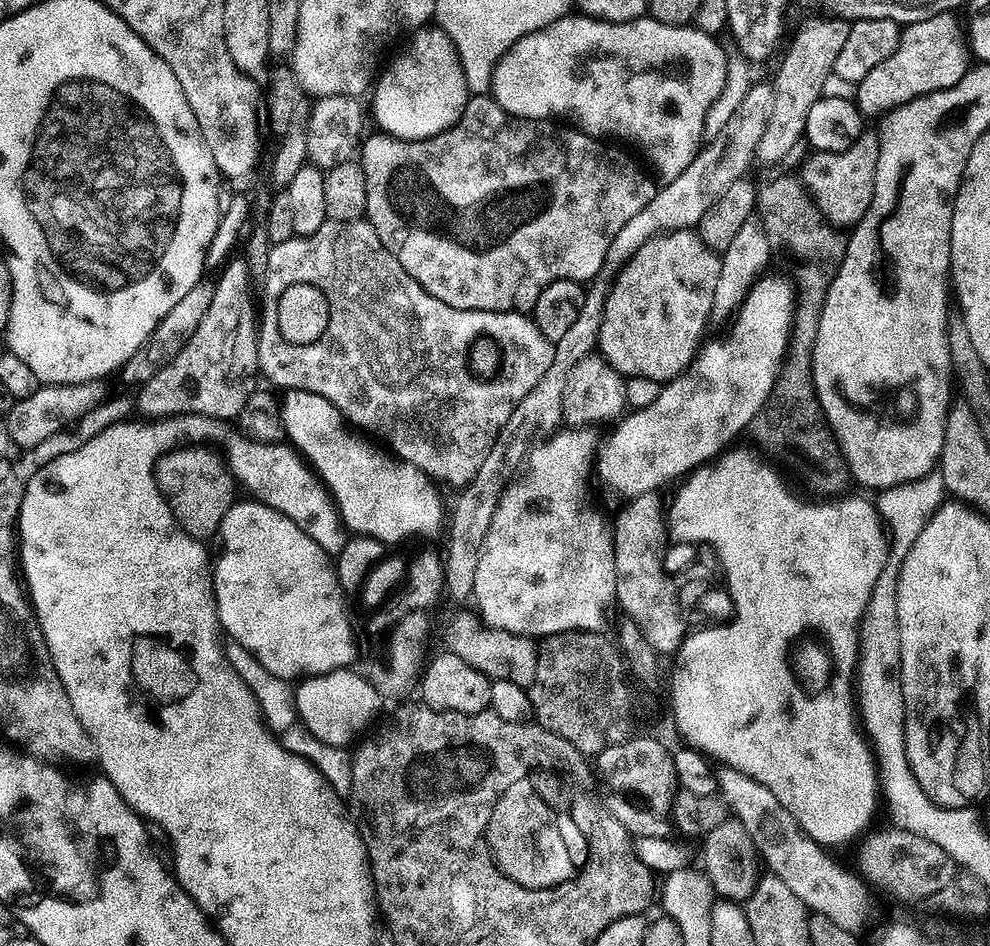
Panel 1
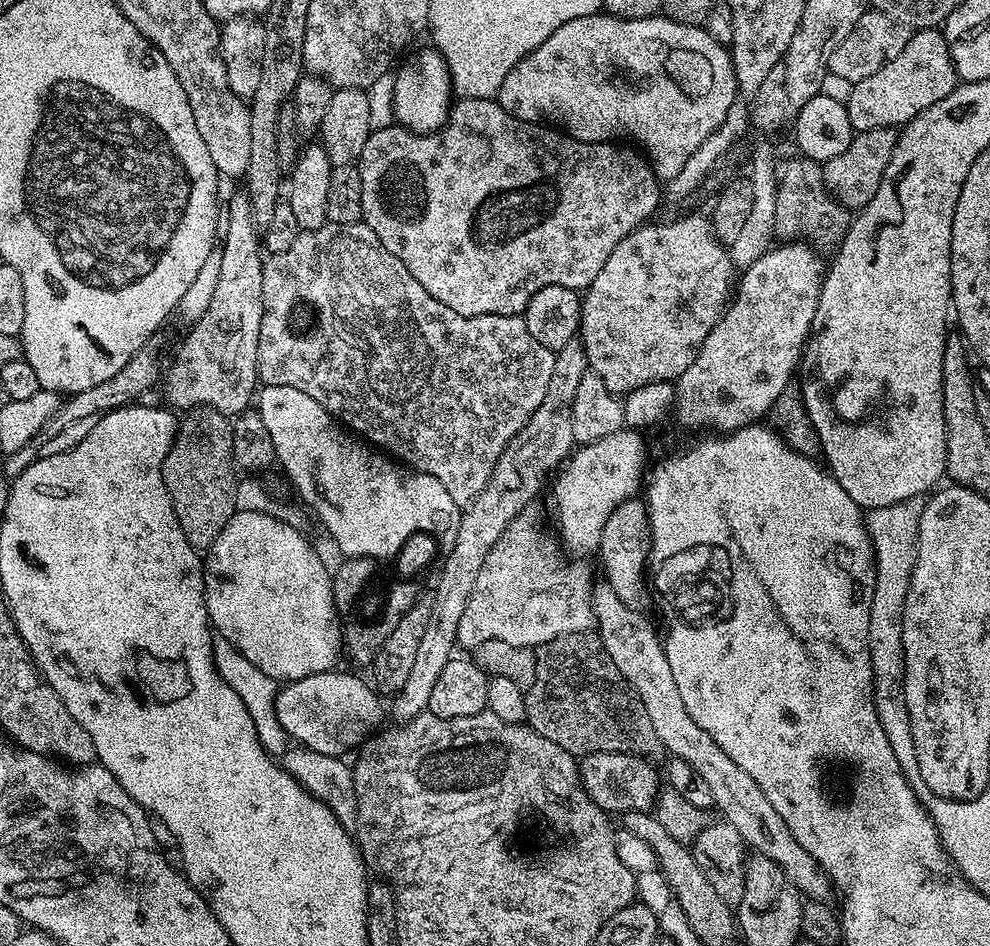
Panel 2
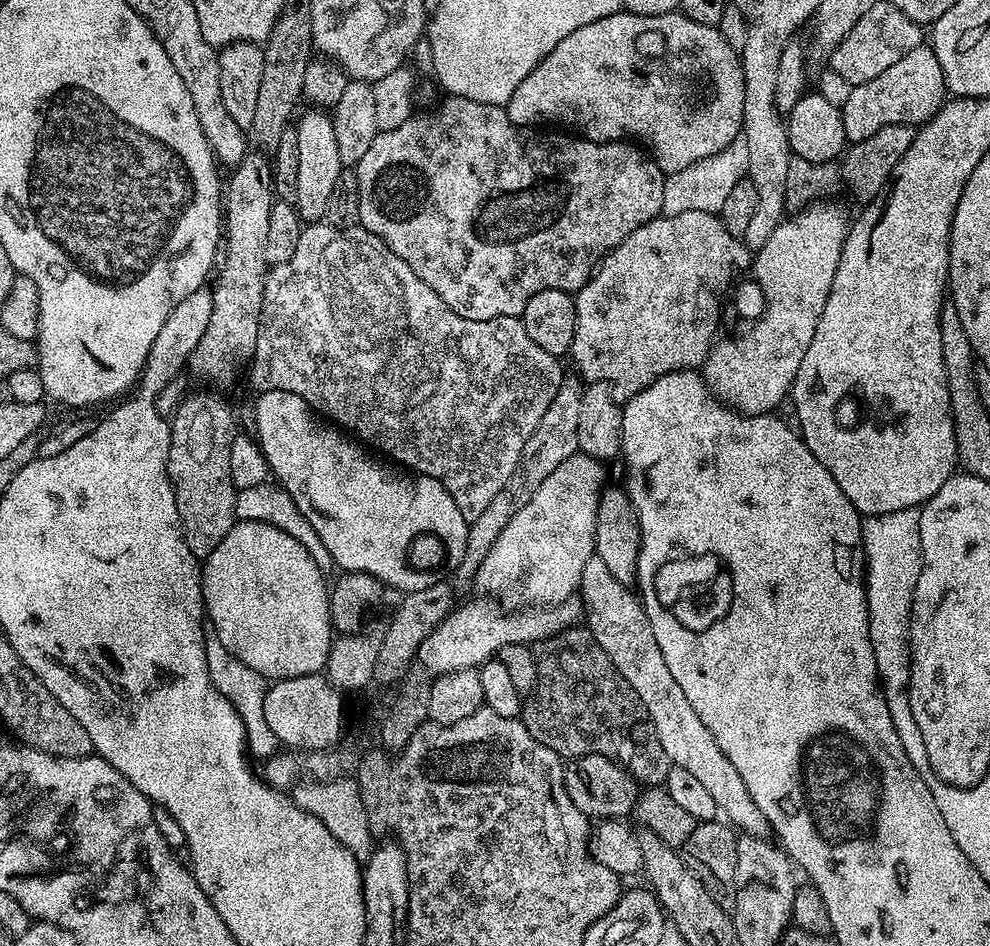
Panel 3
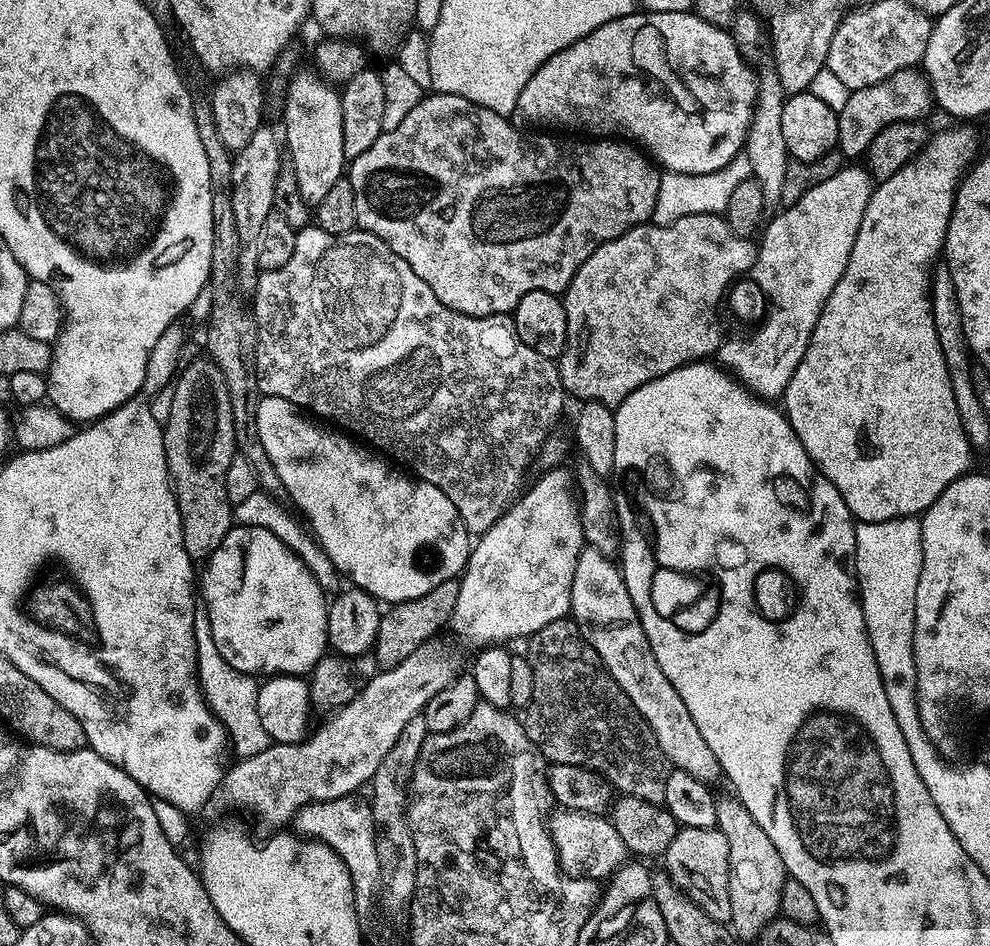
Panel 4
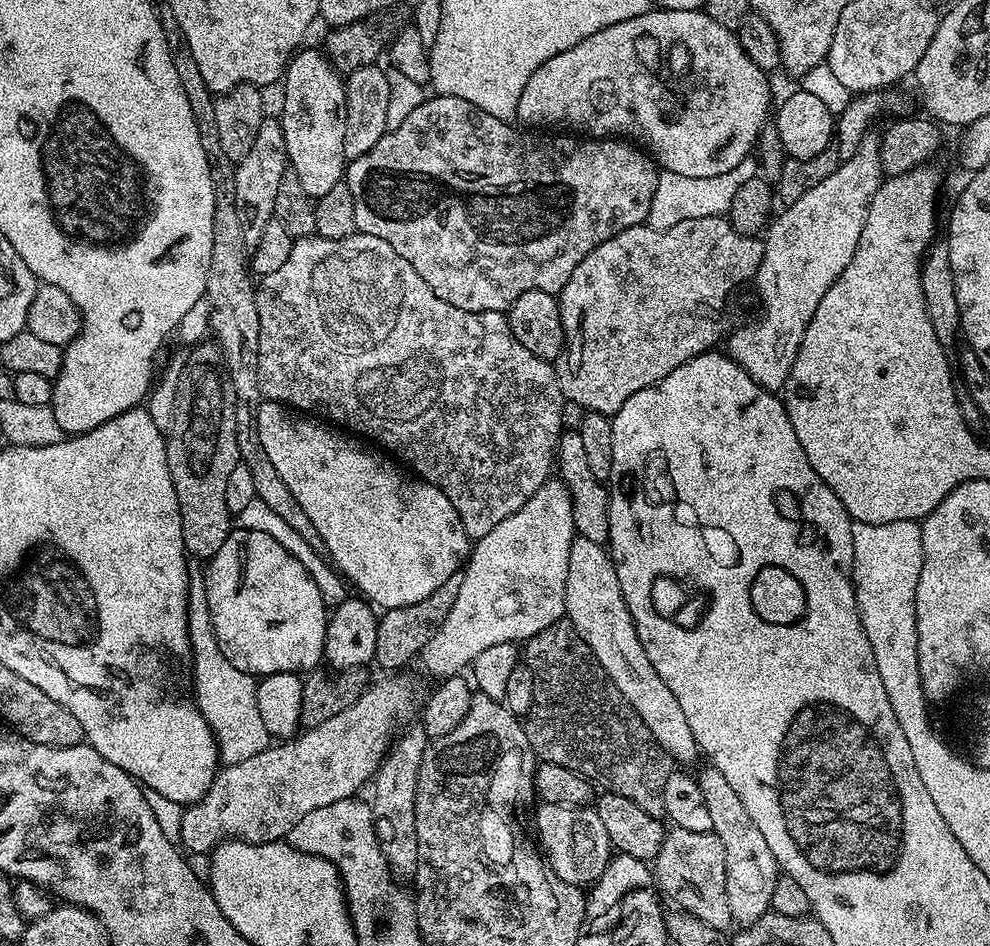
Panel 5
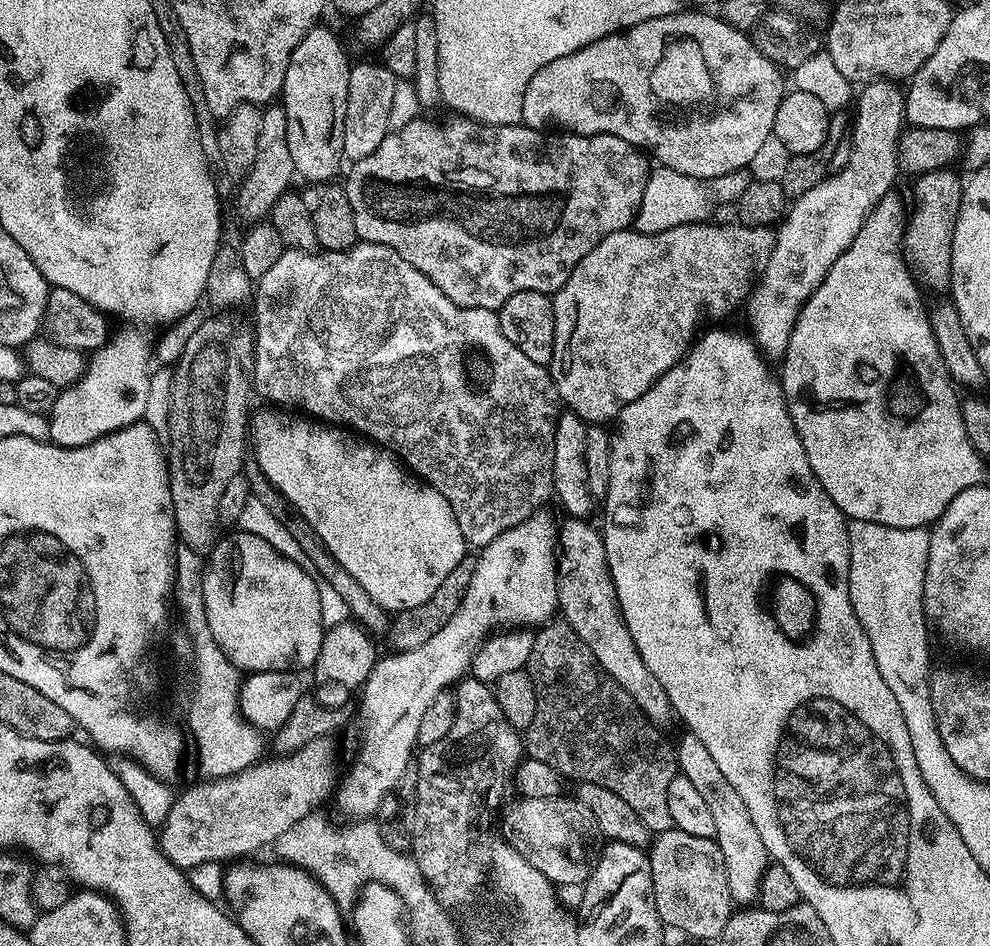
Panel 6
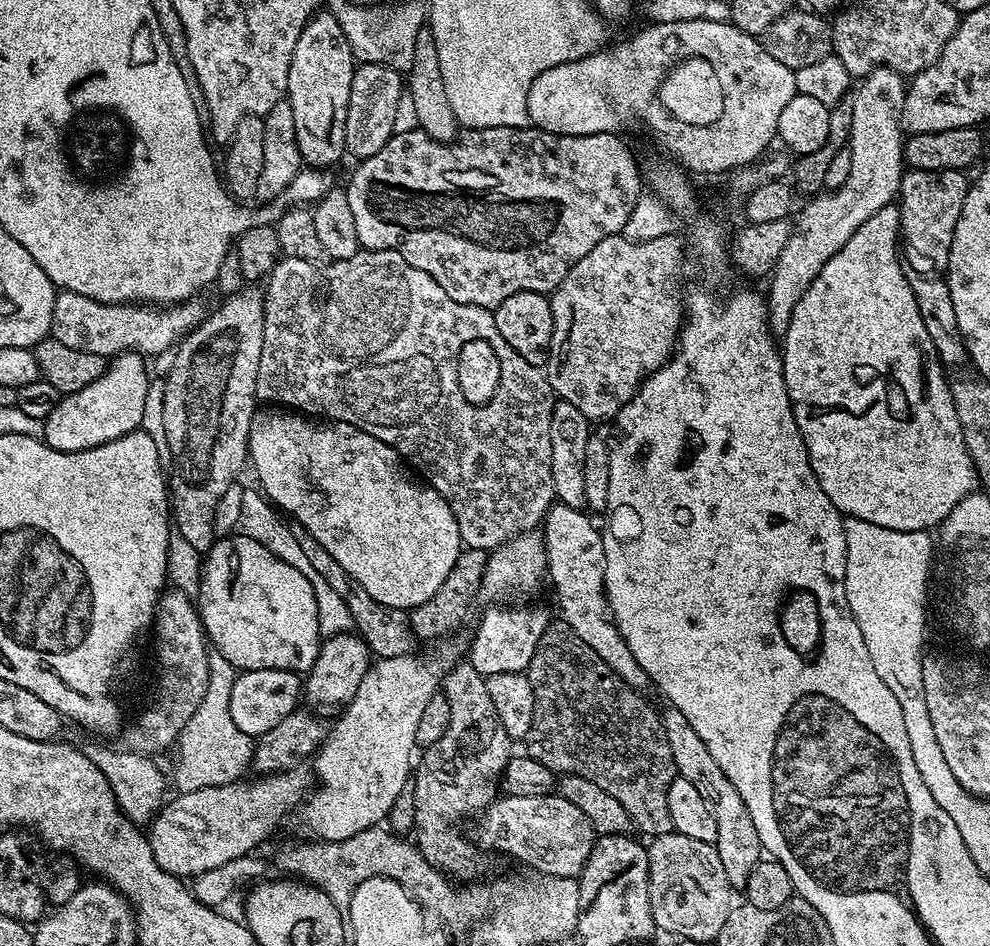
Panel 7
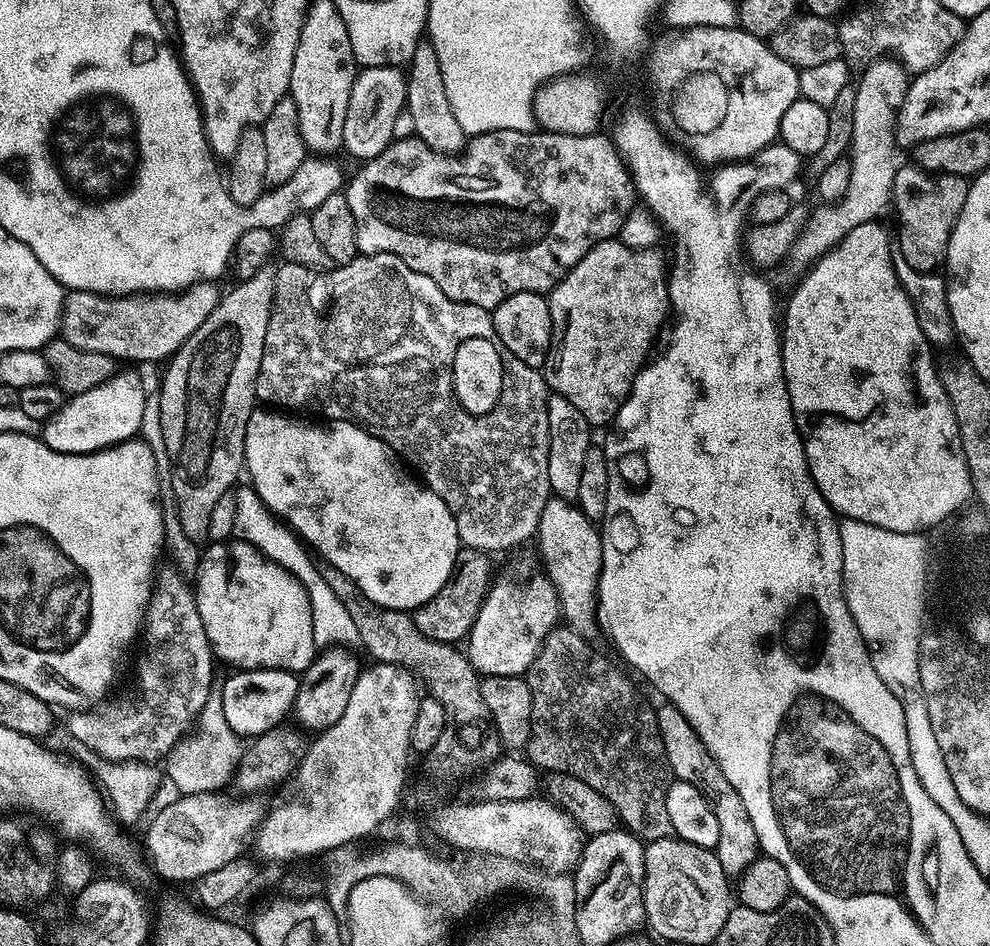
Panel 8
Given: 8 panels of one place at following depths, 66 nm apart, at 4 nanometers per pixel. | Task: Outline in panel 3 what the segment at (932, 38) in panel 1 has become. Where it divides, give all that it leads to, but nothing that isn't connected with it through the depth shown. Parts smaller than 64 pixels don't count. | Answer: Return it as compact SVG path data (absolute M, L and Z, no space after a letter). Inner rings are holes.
M921 46L910 50L906 58L898 58L898 62L894 62L890 70L882 70L878 78L870 78L870 82L852 87L850 98L846 98L842 109L846 141L849 145L861 144L863 140L870 138L870 134L882 130L882 126L925 124L945 100L944 68L938 66L935 47Z

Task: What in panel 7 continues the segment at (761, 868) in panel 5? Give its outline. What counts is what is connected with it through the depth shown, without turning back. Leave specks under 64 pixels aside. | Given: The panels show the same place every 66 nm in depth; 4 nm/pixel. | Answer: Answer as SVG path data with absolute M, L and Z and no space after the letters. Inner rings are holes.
M665 708L662 712L662 723L666 738L670 742L670 754L674 754L676 775L686 778L686 782L691 782L698 789L698 794L702 794L706 806L710 806L710 811L714 813L714 822L718 826L715 846L718 858L722 858L722 867L726 869L730 886L733 890L747 889L750 874L762 859L760 835L758 830L754 830L754 818L750 818L750 810L746 810L746 802L742 802L742 794L738 794L734 782L726 778L722 766L714 762L714 754L706 750L706 742L698 738L696 725L689 722L688 716L682 714L680 708Z

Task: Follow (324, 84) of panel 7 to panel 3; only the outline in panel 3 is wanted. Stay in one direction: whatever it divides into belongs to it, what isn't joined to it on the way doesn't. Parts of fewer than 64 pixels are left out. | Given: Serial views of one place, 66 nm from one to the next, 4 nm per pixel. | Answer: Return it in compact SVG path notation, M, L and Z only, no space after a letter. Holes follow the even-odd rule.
M324 110L310 111L314 112L301 111L294 124L298 134L299 153L298 186L294 205L301 221L320 222L324 220L326 205L330 203L330 194L334 191L334 182L338 182L342 165L338 158L338 142L334 138L331 115Z

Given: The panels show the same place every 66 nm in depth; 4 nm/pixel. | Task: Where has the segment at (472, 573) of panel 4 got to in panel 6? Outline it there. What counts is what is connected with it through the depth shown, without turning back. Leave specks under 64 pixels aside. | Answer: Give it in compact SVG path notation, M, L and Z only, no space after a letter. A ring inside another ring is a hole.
M544 510L534 513L530 518L518 522L518 526L498 534L494 542L479 549L475 557L476 569L459 610L454 618L450 618L450 622L446 622L446 626L442 626L442 630L438 630L438 634L434 634L434 638L422 642L422 646L414 646L414 650L393 651L392 656L381 655L377 659L362 686L364 697L360 700L360 716L364 719L364 737L360 740L360 749L356 752L356 761L353 762L348 777L345 780L343 777L338 786L340 806L344 811L350 812L348 814L351 817L372 818L381 811L384 801L400 783L402 774L413 761L422 714L426 714L430 702L434 702L440 692L449 691L471 669L474 654L489 636L497 630L520 630L525 626L532 626L528 624L540 626L557 615L560 603L556 589L558 524L546 513Z

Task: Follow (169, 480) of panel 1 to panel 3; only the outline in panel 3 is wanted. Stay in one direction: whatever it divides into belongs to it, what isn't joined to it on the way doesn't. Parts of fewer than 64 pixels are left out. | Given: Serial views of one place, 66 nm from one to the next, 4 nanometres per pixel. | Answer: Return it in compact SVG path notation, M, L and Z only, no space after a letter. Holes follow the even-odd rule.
M185 395L179 407L171 417L172 437L168 455L168 477L174 490L176 509L180 515L180 524L184 527L184 541L197 558L206 558L226 538L226 534L237 523L236 493L230 476L231 444L238 435L236 420L232 417L232 408L220 396Z

